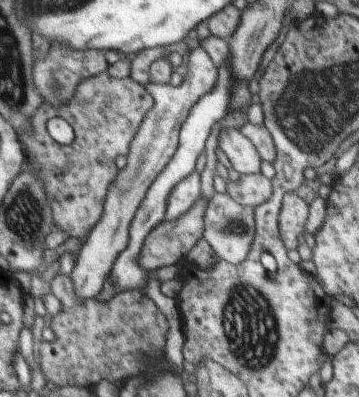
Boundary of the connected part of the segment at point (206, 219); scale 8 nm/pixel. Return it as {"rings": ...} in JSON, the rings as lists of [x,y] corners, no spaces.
{"rings":[[[214,192],[206,203],[202,217],[202,238],[210,245],[219,260],[240,264],[251,250],[256,237],[256,209],[242,206],[227,194]]]}

